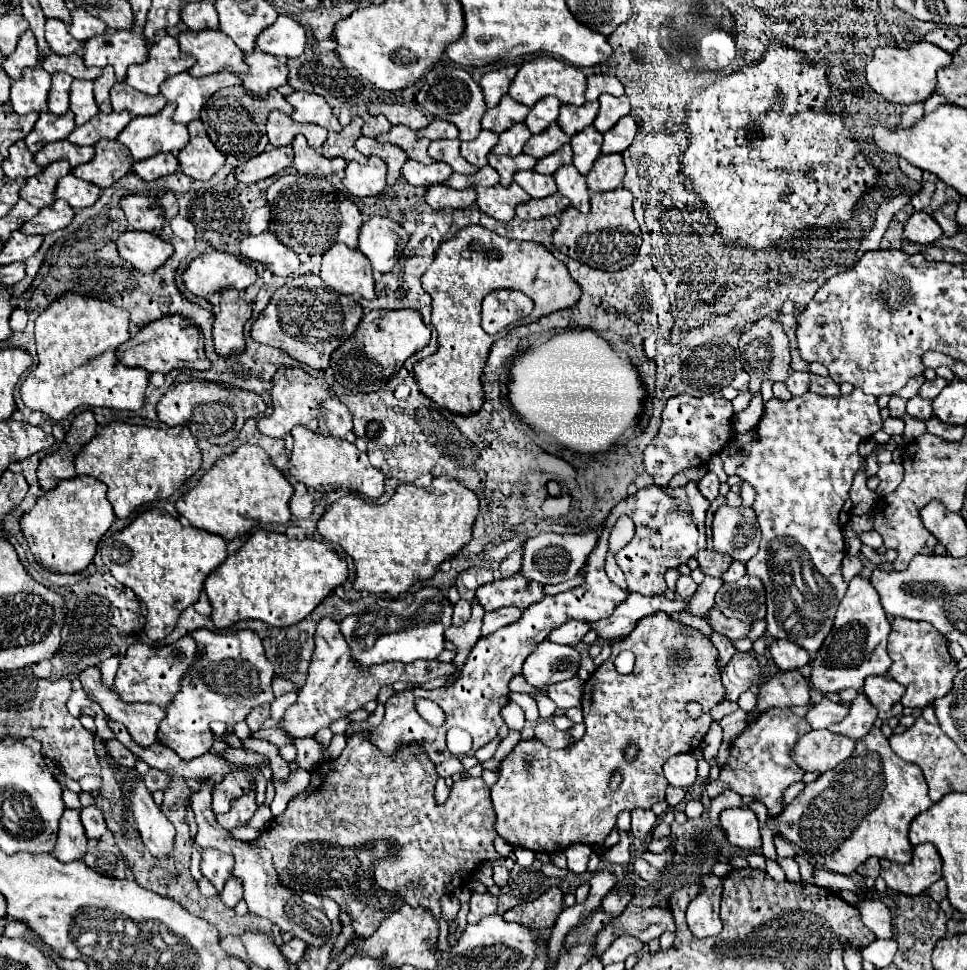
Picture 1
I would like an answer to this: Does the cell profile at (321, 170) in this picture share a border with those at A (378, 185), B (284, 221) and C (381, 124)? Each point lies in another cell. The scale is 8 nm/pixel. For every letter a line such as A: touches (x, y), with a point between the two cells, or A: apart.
A: touches (344, 172)
B: touches (314, 176)
C: apart

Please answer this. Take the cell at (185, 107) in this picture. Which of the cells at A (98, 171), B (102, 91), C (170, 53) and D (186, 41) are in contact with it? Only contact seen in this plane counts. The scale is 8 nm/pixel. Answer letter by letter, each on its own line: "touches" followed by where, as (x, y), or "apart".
A: apart
B: apart
C: touches (168, 77)
D: touches (213, 73)

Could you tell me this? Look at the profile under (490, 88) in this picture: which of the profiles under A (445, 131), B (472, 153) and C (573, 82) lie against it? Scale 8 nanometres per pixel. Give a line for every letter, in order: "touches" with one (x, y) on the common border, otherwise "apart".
A: apart
B: apart
C: touches (511, 81)

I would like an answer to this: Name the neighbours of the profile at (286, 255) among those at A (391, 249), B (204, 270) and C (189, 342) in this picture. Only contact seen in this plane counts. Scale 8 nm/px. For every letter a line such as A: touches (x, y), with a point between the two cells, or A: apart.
A: apart
B: touches (244, 259)
C: apart

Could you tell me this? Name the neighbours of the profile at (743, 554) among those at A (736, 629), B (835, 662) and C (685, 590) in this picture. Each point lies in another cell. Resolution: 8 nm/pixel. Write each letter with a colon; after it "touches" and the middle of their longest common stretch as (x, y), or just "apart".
A: apart
B: apart
C: apart

